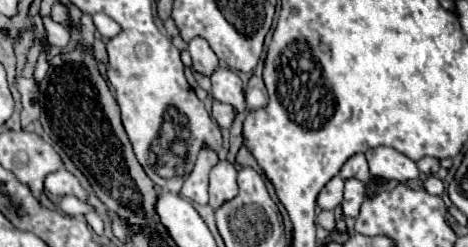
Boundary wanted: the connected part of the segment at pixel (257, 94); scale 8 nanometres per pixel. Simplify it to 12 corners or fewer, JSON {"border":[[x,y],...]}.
{"border":[[253,75],[245,89],[247,109],[269,101],[263,79]]}

